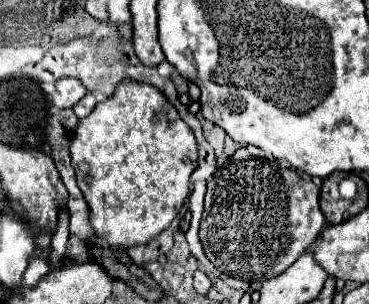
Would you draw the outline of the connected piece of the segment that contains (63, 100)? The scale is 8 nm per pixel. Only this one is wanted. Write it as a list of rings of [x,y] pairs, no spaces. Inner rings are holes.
[[[63,77],[55,83],[53,105],[59,109],[71,109],[85,95],[87,95],[87,89],[81,81],[77,81],[73,77]]]

